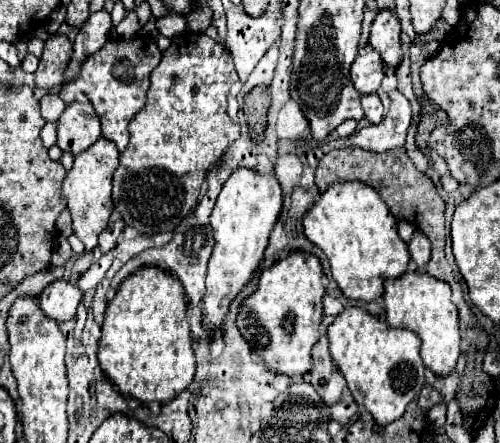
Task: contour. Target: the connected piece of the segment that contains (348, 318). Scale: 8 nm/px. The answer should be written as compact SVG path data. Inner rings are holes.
M345 308L327 330L329 352L343 372L347 386L359 406L363 406L379 426L399 420L409 402L417 400L425 384L425 364L419 356L421 340L405 328L391 328L383 318L363 308ZM393 376L393 382L391 382Z

